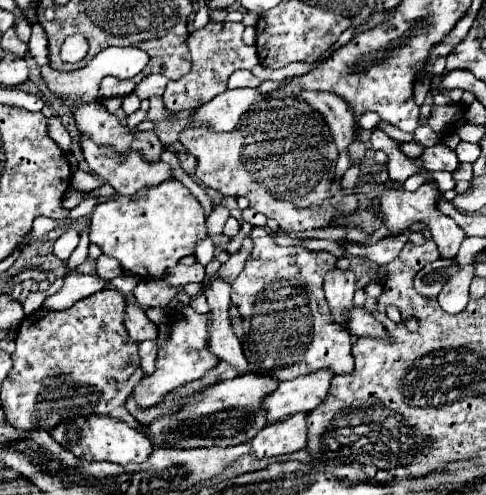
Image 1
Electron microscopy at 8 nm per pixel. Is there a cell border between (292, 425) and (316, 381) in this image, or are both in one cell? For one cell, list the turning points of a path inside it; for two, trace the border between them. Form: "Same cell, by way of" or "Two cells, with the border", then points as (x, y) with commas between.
Two cells, with the border (268, 425), (278, 422), (281, 418), (293, 414), (298, 414), (299, 412), (308, 413)

